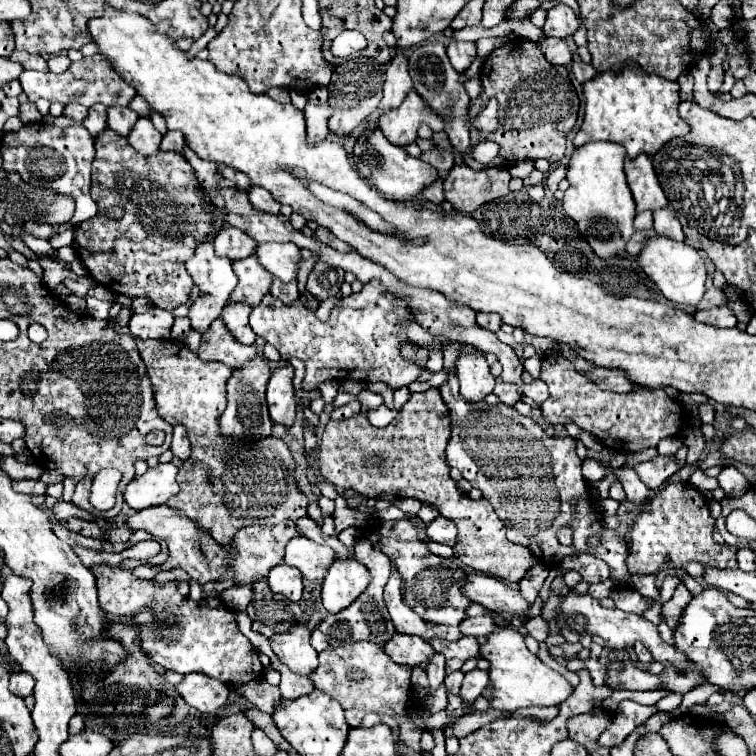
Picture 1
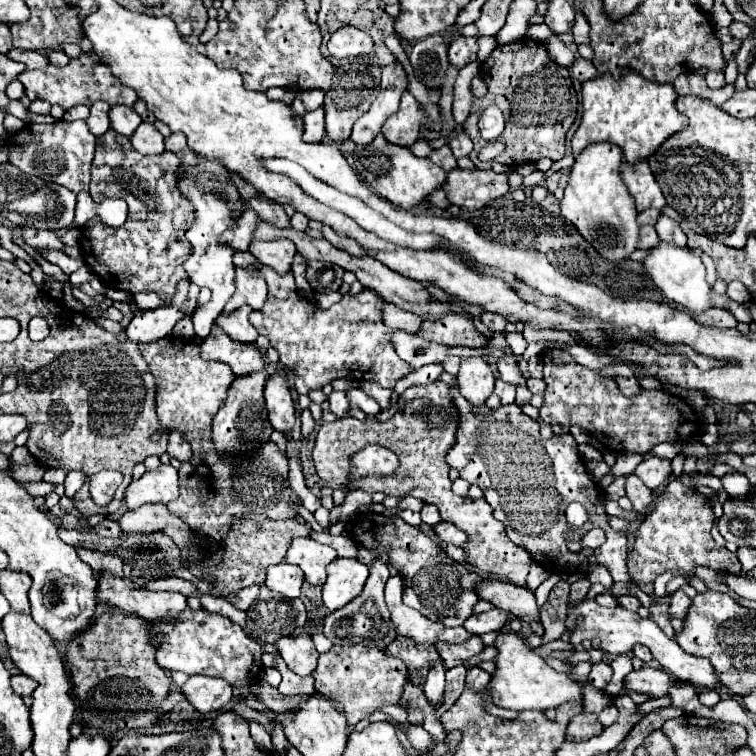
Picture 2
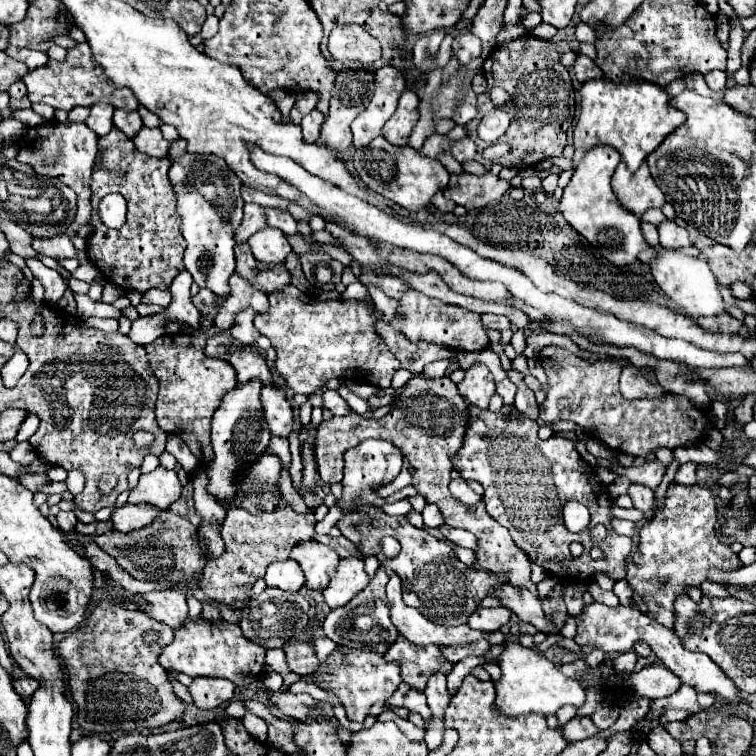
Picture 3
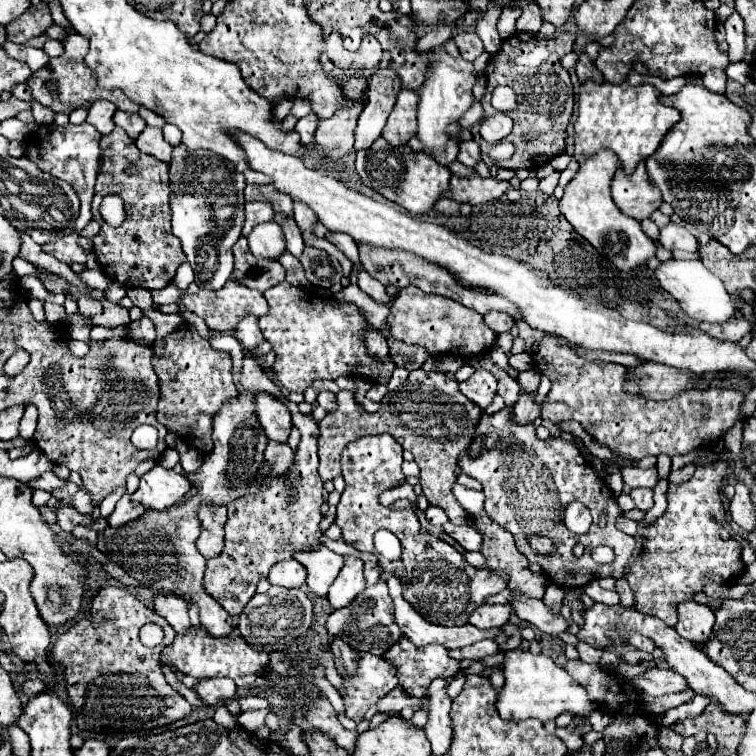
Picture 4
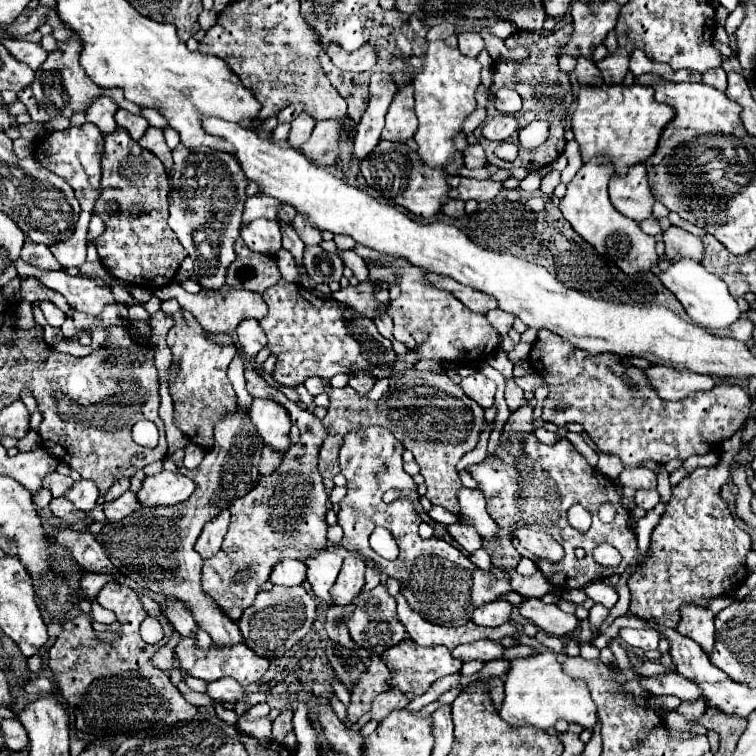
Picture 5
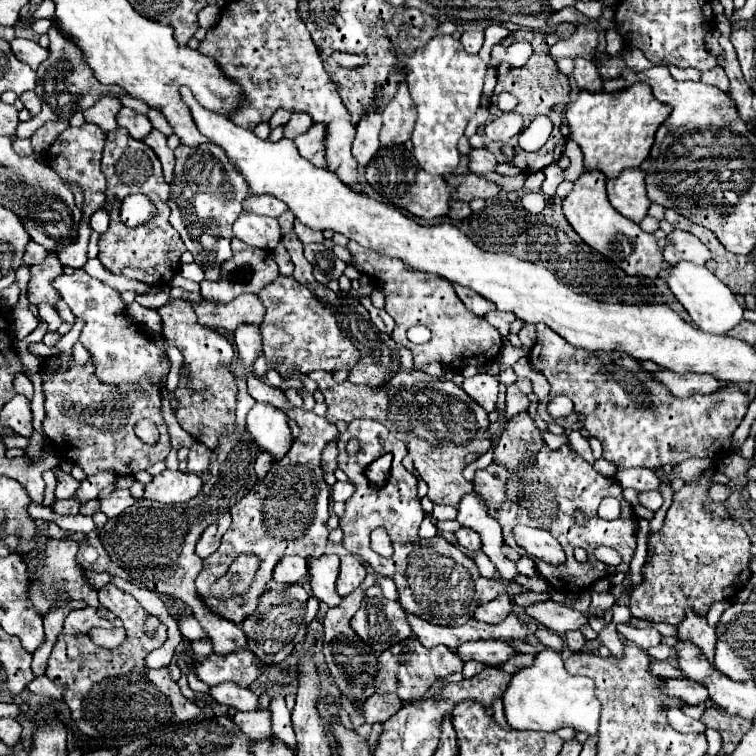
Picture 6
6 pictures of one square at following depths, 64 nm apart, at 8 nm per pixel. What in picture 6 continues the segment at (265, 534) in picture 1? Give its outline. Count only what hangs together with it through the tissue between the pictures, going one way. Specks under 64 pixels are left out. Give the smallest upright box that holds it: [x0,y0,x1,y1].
[196,376,338,624]

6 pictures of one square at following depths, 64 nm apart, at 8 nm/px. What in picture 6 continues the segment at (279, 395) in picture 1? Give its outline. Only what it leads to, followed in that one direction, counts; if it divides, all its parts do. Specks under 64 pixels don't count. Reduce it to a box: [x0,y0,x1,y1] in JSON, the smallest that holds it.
[246,402,292,460]

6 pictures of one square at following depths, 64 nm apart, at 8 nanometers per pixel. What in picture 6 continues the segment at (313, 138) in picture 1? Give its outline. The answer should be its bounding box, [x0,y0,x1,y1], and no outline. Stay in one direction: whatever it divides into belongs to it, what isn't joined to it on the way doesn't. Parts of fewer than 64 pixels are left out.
[284,112,312,140]

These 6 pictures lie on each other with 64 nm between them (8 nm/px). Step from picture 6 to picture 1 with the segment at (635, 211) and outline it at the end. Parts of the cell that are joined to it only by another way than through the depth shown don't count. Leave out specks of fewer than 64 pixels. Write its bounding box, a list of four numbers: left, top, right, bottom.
[624,154,668,212]

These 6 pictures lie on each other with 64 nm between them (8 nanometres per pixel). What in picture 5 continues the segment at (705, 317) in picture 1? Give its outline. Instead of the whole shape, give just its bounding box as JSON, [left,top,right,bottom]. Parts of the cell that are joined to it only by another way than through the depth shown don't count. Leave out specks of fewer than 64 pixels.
[708,316,754,342]

